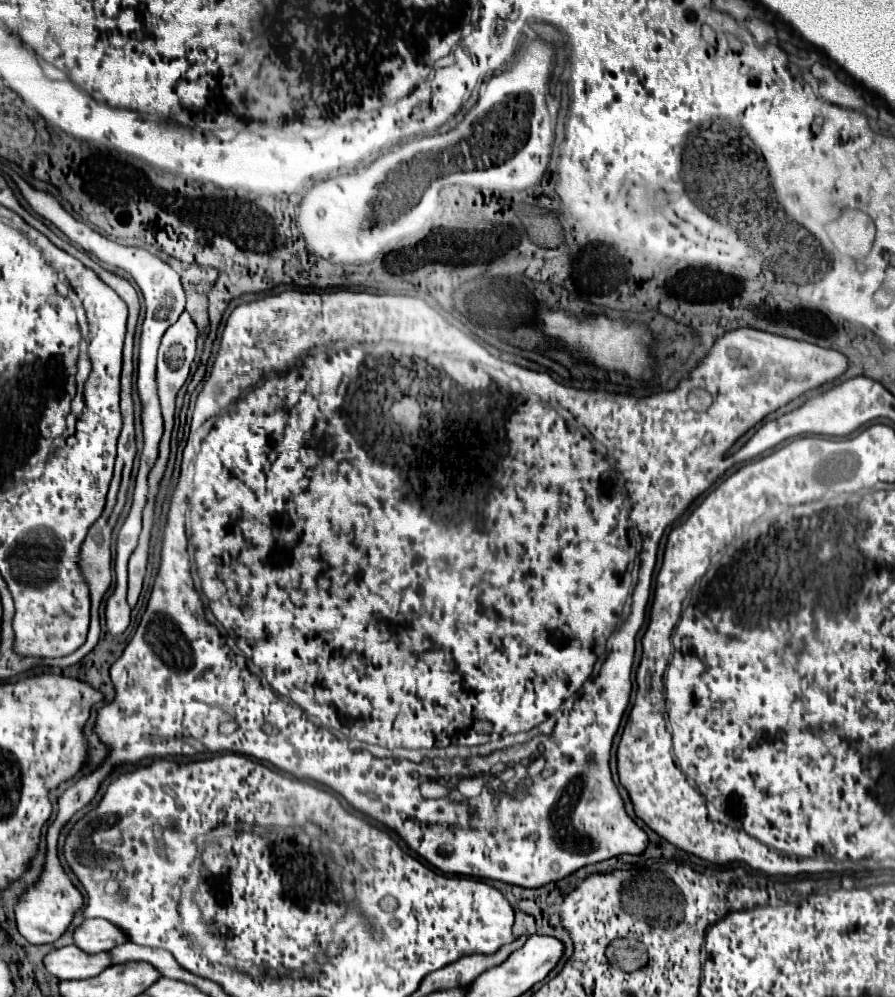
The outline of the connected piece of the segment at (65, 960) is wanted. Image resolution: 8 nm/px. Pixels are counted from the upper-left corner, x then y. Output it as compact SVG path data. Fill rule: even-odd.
M68 945L56 951L50 951L44 957L44 967L50 975L58 977L60 981L64 979L88 979L96 977L110 965L110 955L108 953L98 953L98 955L86 955L80 951L76 945Z

